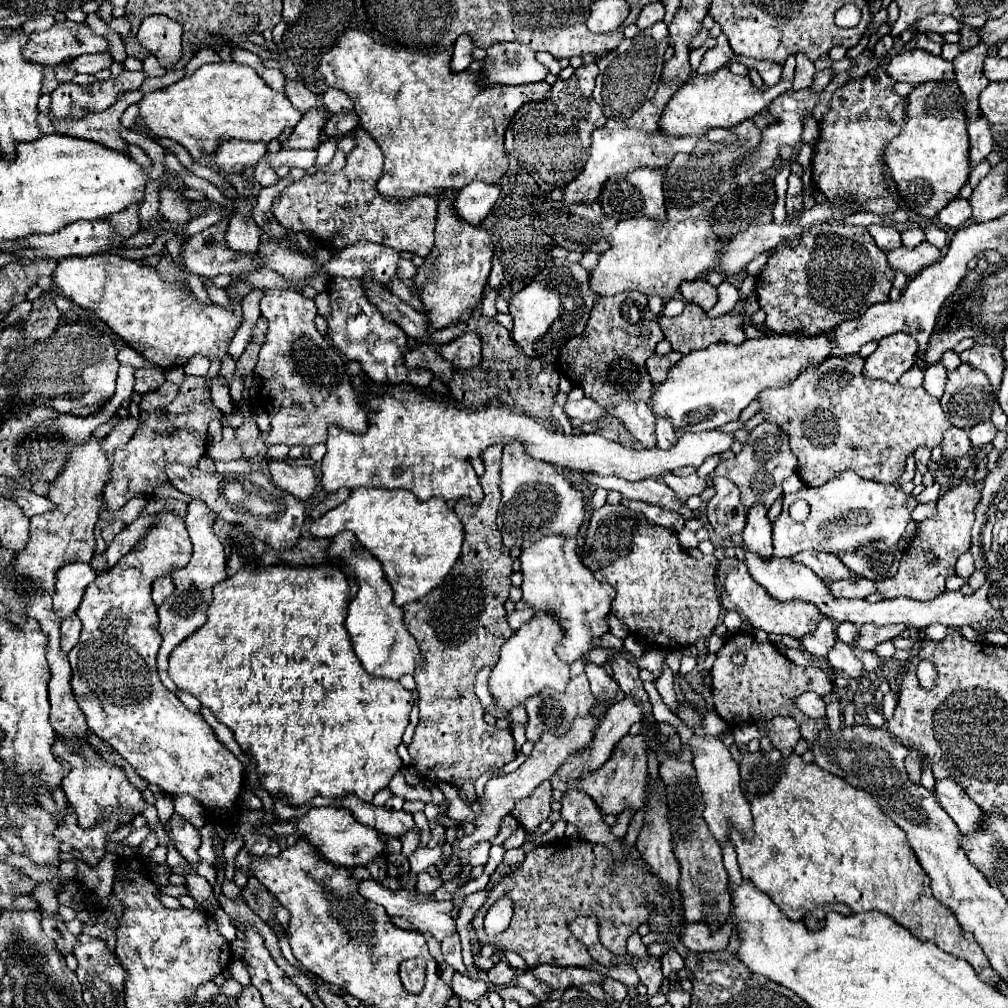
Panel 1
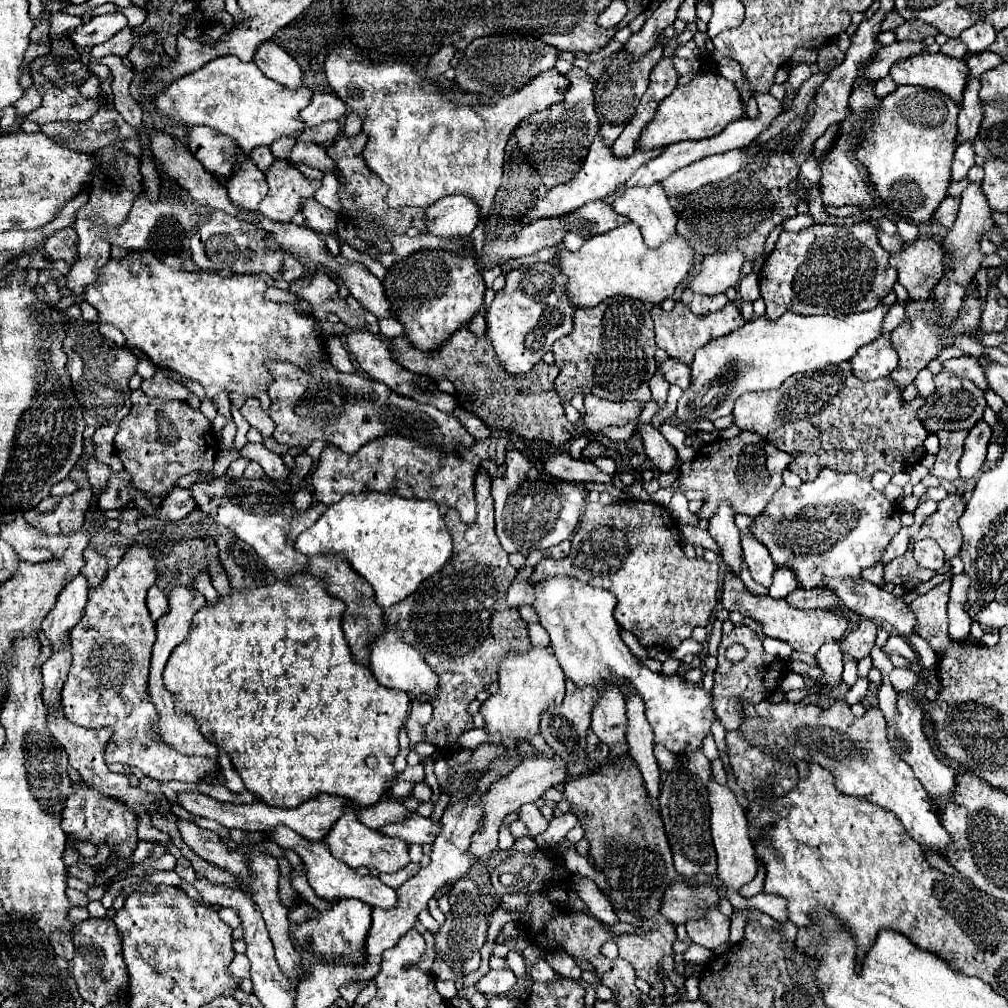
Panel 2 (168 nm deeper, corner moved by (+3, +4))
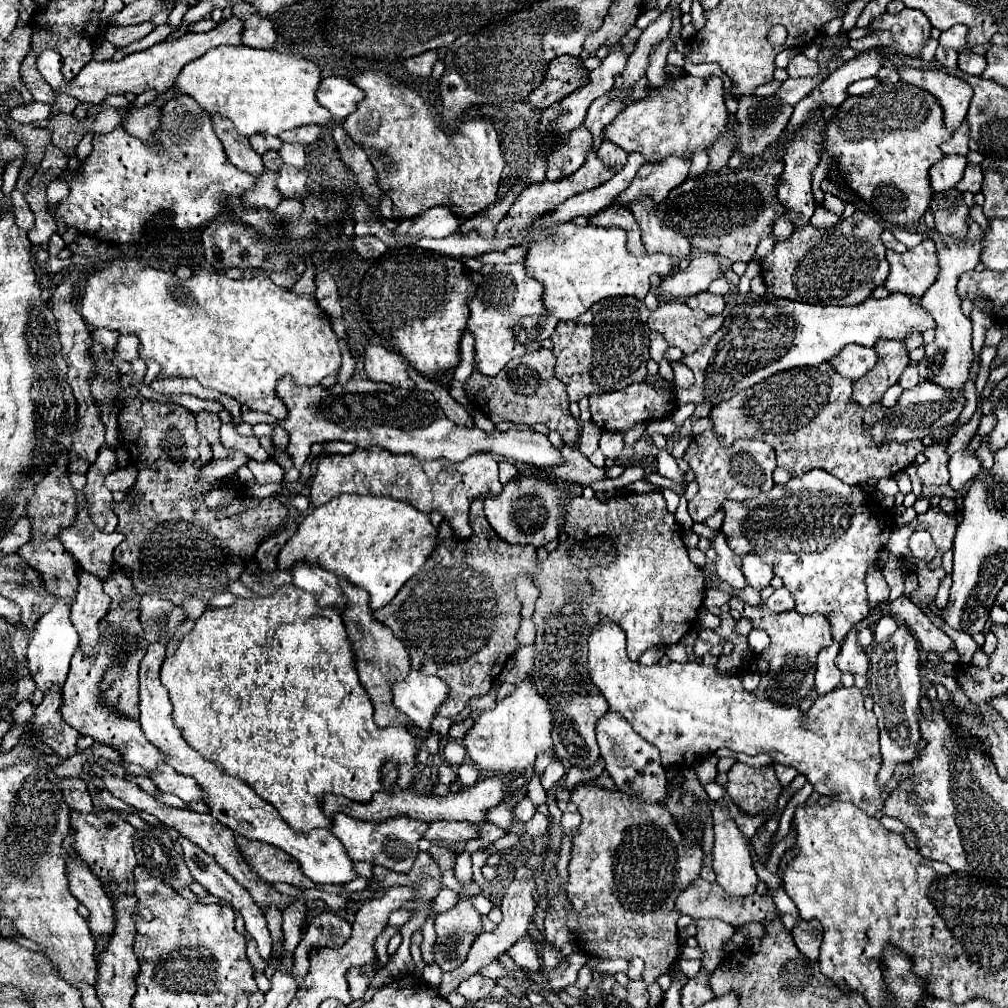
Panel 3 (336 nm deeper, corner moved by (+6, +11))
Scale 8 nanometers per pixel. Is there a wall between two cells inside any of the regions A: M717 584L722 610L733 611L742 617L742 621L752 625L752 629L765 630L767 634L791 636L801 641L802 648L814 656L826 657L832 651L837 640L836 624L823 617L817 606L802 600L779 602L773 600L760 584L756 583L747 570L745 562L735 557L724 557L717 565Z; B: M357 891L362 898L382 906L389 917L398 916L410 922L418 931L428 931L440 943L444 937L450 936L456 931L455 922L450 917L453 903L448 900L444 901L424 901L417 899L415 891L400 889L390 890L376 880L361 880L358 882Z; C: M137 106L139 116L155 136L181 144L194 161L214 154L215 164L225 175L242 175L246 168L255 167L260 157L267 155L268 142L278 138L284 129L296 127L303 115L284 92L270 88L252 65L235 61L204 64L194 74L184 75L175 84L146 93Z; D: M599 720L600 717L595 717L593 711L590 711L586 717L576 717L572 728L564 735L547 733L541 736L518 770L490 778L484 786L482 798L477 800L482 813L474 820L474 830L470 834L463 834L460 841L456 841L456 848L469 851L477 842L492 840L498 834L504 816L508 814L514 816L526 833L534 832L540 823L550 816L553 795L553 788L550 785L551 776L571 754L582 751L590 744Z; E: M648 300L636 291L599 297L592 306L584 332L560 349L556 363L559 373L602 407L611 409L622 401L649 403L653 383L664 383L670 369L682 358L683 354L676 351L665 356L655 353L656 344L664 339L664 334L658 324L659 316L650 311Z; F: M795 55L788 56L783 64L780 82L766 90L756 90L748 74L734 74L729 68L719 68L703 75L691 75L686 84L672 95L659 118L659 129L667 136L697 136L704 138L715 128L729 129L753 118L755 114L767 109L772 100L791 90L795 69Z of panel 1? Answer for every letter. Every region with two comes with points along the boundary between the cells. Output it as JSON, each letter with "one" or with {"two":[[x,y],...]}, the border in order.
{"A":{"two":[[823,617],[815,625],[815,630],[810,632],[801,641]]},"B":"one","C":{"two":[[267,144],[246,139],[224,139],[217,146],[214,153]]},"D":{"two":[[549,781],[544,780],[528,796],[520,799],[514,805],[511,813]]},"E":{"two":[[655,353],[645,363],[645,368],[653,382]]},"F":"one"}

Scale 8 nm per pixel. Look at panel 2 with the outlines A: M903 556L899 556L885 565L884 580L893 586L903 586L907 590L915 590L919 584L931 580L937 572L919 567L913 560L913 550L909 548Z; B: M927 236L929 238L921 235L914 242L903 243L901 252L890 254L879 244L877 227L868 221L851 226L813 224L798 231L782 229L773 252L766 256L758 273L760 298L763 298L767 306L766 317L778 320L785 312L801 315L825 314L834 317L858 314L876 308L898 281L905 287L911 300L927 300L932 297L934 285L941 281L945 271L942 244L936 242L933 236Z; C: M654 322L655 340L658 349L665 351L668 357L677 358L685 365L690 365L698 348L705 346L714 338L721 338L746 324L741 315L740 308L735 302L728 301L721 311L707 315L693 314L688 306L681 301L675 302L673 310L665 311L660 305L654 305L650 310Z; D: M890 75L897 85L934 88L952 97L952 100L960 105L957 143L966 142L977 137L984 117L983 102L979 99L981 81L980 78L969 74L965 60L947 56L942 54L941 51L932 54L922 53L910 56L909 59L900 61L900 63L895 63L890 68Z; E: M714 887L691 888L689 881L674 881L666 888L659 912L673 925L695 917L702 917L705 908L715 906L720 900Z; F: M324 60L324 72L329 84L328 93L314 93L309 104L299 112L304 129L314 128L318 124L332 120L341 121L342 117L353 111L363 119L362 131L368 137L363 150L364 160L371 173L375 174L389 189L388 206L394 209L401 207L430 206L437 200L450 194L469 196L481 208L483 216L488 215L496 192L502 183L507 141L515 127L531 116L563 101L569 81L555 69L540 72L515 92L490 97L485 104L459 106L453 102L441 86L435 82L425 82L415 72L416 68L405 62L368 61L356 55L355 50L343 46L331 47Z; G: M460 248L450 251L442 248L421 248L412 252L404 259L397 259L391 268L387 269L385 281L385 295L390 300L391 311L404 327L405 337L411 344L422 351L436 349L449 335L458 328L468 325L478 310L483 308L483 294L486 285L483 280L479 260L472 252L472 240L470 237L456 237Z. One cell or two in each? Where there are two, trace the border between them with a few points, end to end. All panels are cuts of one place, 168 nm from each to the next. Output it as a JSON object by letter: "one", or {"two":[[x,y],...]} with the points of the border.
{"A":"one","B":{"two":[[890,254],[887,262],[896,271],[898,280]]},"C":"one","D":{"two":[[969,74],[962,91],[960,105]]},"E":"one","F":{"two":[[330,91],[345,104],[348,110]]},"G":"one"}

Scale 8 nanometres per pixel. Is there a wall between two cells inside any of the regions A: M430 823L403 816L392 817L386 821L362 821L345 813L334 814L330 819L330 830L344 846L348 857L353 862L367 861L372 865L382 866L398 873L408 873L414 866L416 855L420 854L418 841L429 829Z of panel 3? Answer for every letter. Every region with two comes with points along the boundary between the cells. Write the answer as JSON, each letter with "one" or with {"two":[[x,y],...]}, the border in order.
{"A":"one"}

